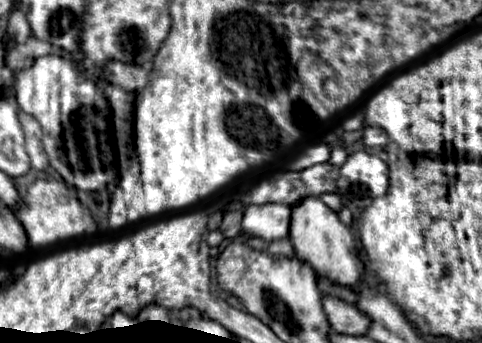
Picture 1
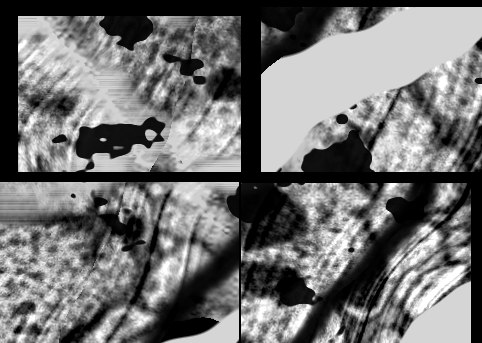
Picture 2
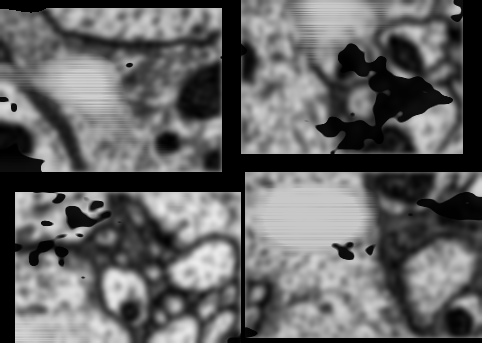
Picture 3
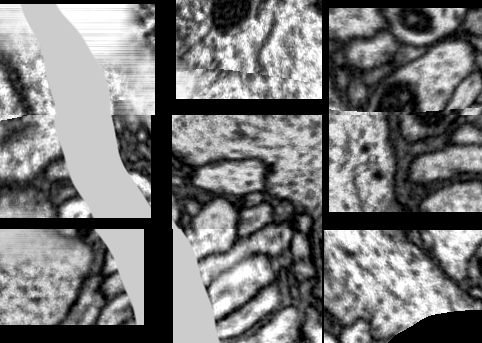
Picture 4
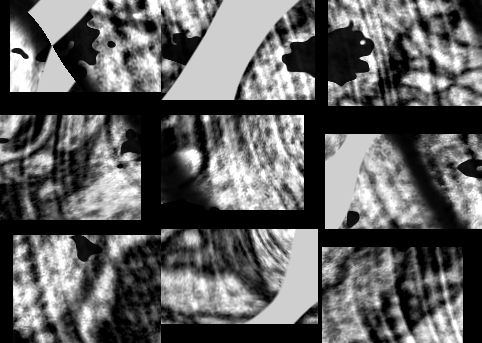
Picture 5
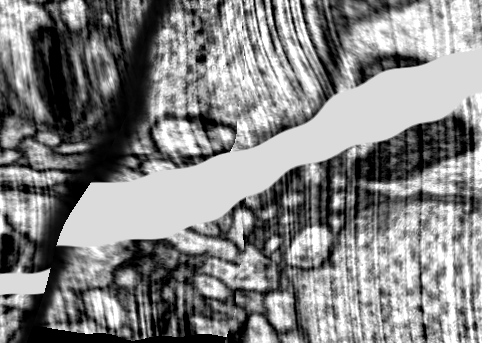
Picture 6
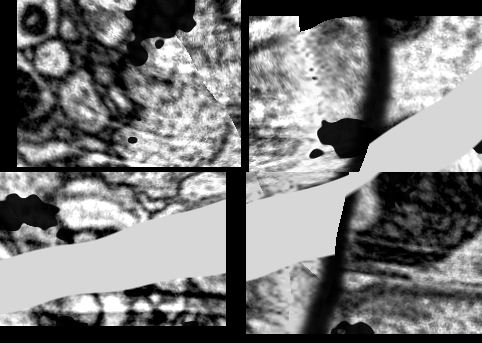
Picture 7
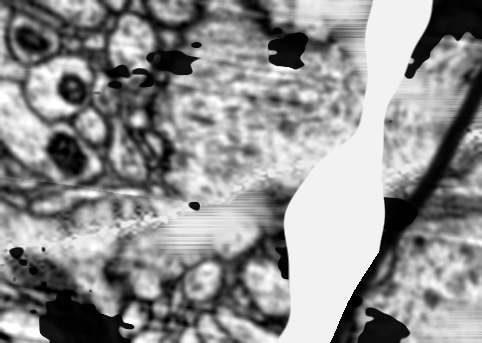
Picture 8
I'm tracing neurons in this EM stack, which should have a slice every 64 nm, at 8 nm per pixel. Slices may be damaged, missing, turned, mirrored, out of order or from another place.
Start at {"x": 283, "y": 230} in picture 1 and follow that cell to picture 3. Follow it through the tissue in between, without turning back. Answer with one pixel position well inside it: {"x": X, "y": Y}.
{"x": 214, "y": 331}

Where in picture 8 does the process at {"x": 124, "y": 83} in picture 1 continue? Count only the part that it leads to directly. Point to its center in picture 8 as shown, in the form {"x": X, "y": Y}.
{"x": 91, "y": 126}

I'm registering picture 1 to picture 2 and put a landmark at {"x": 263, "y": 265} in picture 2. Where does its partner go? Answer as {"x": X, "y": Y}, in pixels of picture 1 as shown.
{"x": 254, "y": 108}

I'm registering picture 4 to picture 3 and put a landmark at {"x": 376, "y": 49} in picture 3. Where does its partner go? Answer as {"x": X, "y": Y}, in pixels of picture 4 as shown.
{"x": 385, "y": 15}

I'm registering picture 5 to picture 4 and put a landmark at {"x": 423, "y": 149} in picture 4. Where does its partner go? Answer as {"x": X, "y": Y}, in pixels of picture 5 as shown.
{"x": 214, "y": 264}

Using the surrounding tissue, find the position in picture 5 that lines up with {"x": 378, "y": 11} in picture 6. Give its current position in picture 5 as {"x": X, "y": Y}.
{"x": 407, "y": 327}

